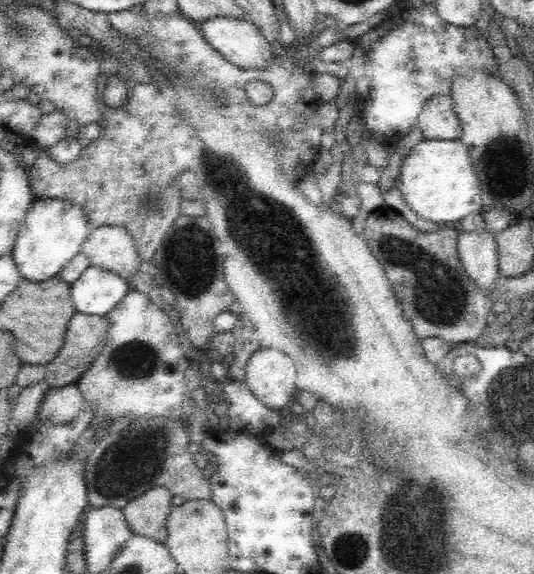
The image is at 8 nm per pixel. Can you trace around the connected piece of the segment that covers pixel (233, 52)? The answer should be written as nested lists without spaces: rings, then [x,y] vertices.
[[[224,16],[215,17],[199,23],[199,26],[204,39],[232,63],[232,65],[241,68],[260,69],[261,67],[268,66],[271,59],[275,57],[277,46],[268,43],[268,40],[259,32],[259,29],[247,19]]]

